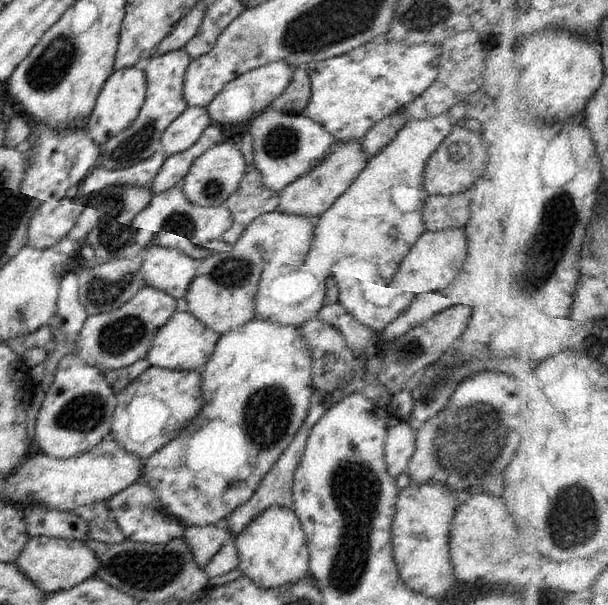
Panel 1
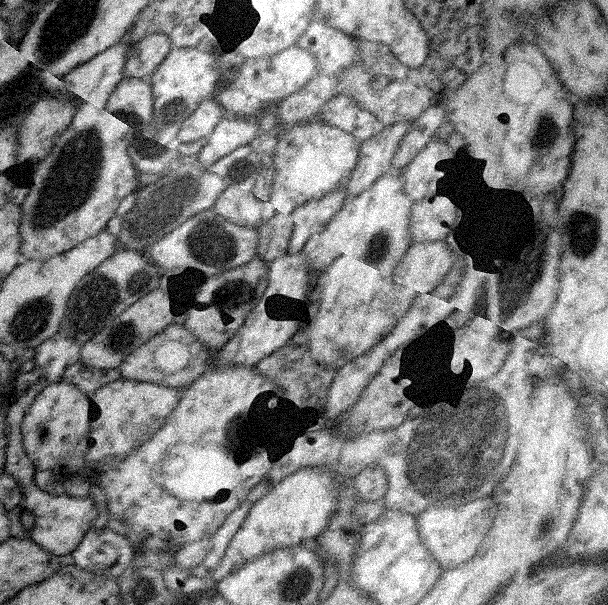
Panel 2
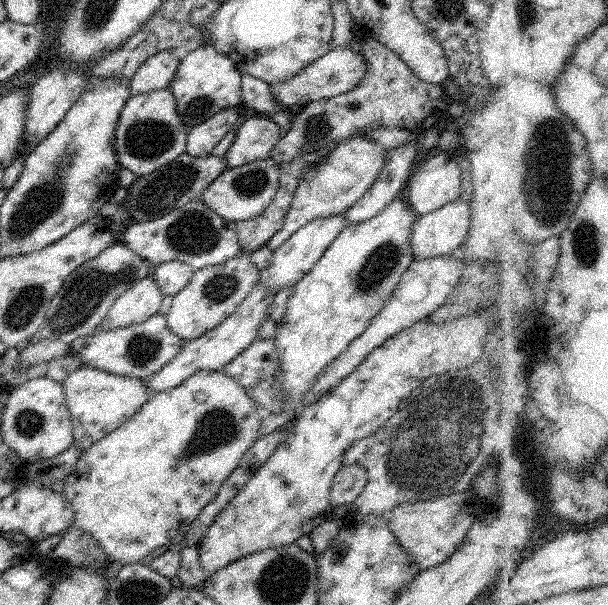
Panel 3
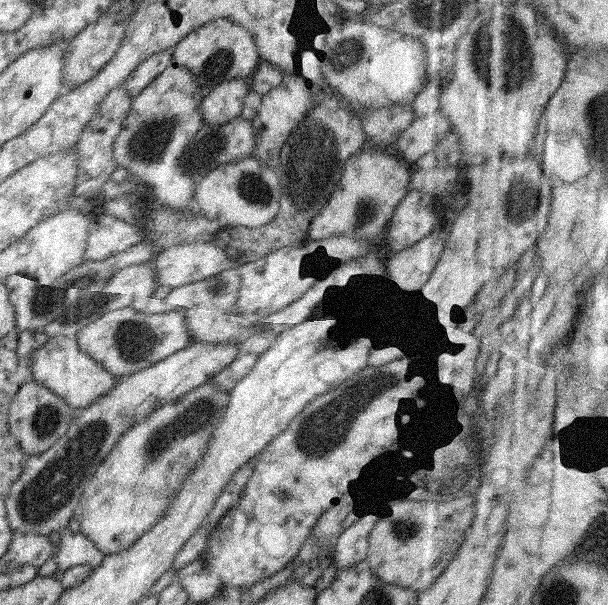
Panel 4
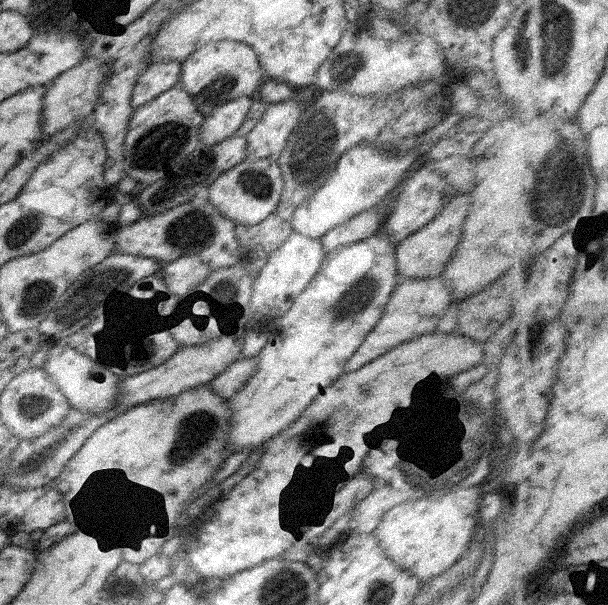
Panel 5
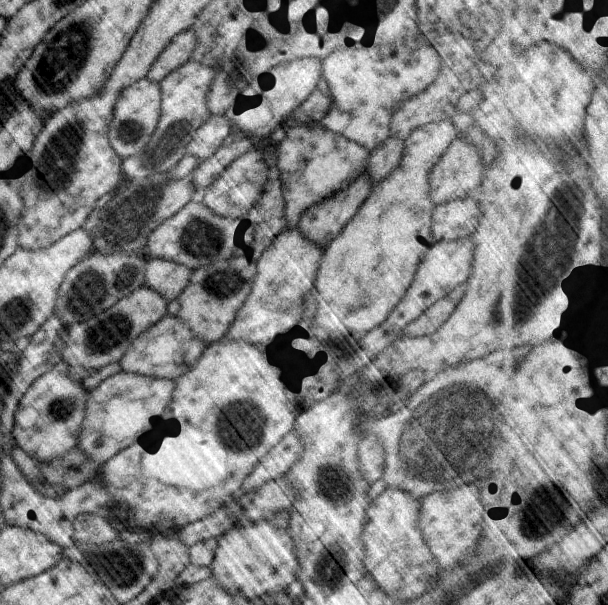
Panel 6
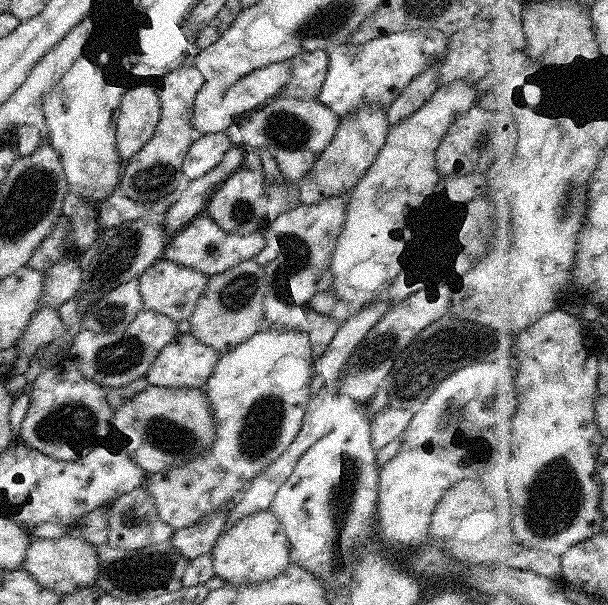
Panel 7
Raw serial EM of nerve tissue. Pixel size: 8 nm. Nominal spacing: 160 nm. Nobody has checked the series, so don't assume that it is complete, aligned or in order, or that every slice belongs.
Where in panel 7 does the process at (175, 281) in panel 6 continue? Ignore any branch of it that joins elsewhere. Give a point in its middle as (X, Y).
(167, 287)

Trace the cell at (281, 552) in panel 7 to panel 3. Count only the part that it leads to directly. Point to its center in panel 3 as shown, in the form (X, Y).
(271, 596)

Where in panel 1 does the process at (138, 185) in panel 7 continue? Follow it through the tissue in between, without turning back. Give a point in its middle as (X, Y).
(163, 104)

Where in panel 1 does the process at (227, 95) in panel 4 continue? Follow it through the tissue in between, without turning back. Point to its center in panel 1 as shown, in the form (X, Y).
(183, 133)

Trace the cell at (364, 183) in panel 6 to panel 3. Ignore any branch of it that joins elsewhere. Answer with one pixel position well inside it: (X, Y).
(302, 251)

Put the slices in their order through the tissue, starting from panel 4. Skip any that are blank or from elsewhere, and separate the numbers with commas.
4, 5, 3, 2, 6, 1, 7

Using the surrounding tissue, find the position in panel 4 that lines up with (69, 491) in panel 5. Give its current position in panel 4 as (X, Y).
(93, 518)

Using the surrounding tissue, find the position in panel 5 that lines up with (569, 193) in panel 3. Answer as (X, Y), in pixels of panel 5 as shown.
(586, 186)

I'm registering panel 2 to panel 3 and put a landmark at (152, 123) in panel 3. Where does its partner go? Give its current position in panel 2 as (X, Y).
(138, 115)

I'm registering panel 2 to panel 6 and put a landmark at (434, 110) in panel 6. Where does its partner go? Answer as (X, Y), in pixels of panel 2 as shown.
(420, 102)

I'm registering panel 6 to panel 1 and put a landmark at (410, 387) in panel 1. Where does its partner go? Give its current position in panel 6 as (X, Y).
(394, 386)

